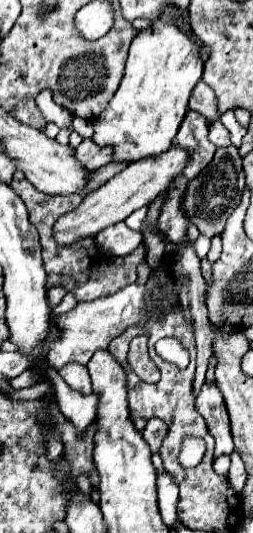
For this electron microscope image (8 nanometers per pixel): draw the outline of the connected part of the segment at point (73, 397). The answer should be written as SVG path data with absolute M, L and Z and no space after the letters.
M48 366L45 368L47 379L50 378L50 382L54 384L55 397L60 406L60 410L72 418L76 430L86 430L86 426L96 418L98 414L98 402L100 398L96 394L90 394L90 396L84 396L80 392L72 392L64 380L60 378L60 374L56 370Z

